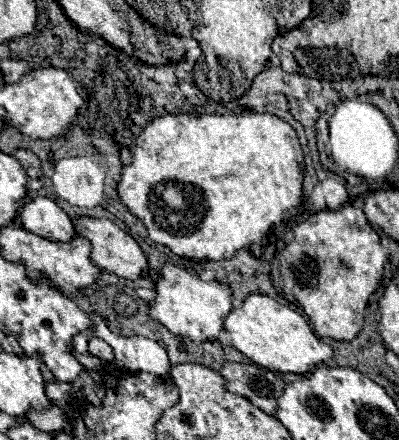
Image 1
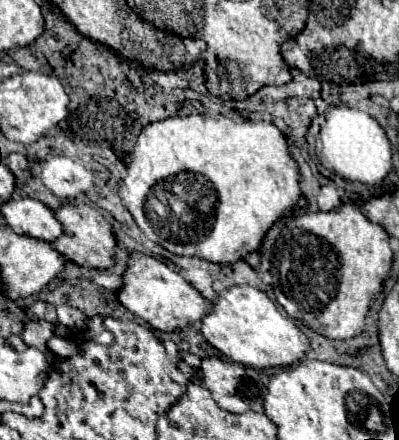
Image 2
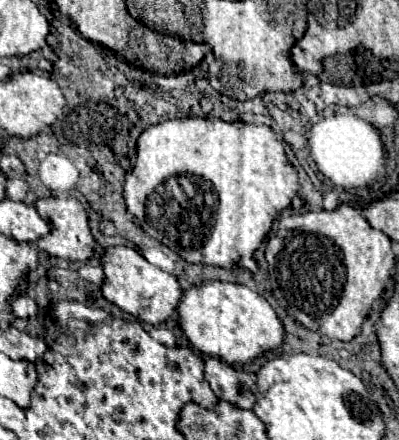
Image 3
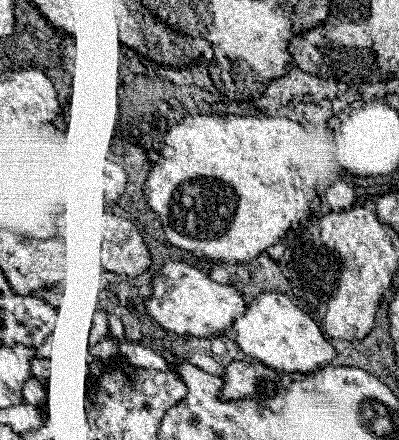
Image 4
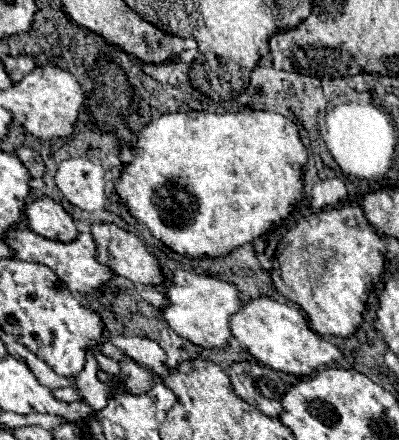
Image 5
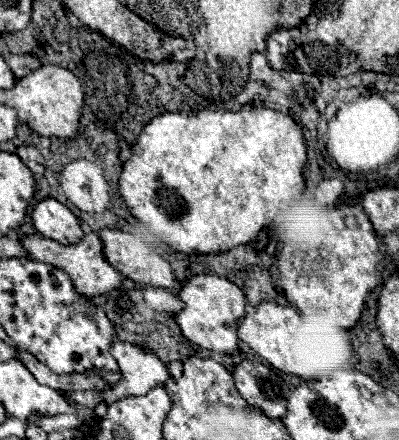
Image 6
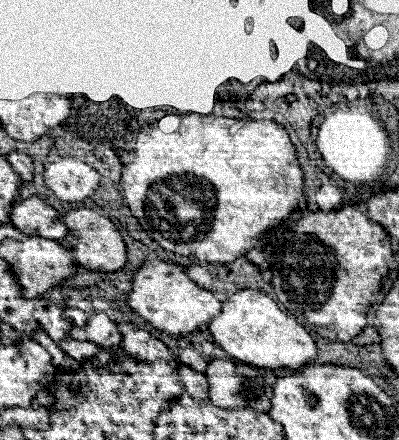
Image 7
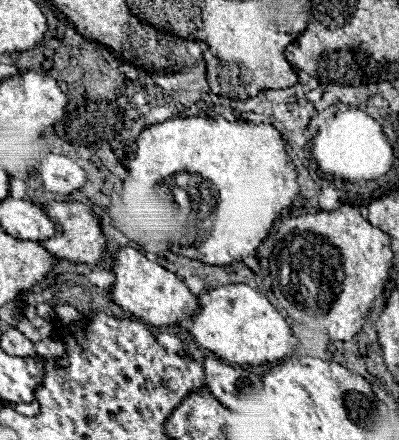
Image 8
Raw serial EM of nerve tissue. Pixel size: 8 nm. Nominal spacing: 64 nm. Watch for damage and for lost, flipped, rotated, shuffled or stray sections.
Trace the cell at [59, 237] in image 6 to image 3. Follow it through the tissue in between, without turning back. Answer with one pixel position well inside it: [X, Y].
[21, 222]

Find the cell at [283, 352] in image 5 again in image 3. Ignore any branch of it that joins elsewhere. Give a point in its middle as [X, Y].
[227, 319]

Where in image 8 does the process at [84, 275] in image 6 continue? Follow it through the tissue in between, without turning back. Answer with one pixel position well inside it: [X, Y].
[4, 267]

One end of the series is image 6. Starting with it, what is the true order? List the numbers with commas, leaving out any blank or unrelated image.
6, 5, 1, 4, 7, 2, 8, 3

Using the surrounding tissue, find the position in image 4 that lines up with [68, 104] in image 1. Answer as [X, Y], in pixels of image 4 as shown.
[51, 104]

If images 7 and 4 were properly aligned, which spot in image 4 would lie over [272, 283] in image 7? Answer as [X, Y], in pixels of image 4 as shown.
[289, 283]

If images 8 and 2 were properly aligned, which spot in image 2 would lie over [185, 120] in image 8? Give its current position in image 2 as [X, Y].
[185, 120]

